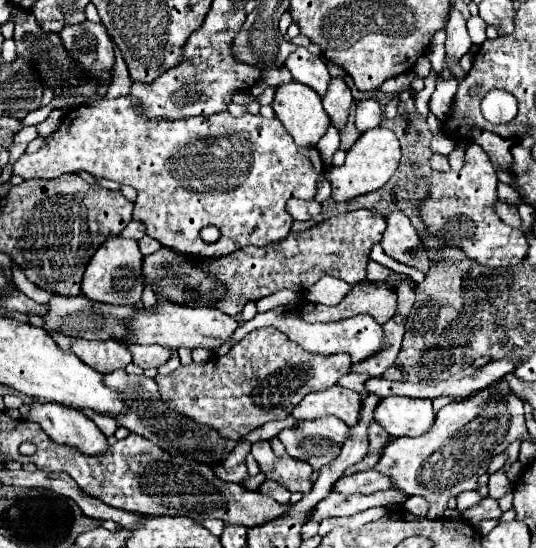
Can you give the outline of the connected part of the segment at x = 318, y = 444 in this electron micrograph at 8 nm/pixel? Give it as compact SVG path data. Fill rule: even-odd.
M333 416L305 420L295 428L281 430L279 440L291 458L305 460L313 470L319 470L339 456L341 446L349 440L349 426Z

